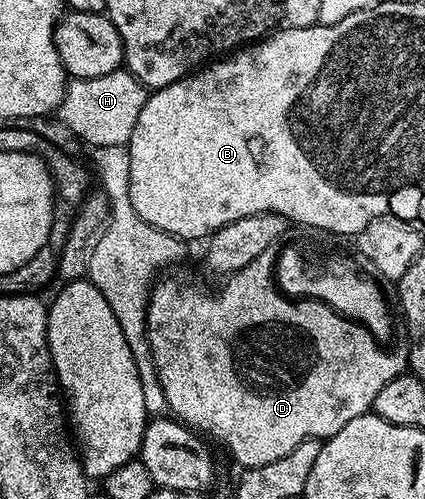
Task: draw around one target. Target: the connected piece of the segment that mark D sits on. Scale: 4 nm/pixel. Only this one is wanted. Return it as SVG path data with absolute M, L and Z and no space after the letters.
M282 235L278 243L270 243L270 247L266 247L266 251L262 251L262 255L254 259L254 263L242 267L242 271L232 274L223 282L224 290L217 297L203 297L192 285L179 285L176 281L164 281L165 279L157 280L152 287L152 294L148 296L148 342L154 367L158 371L158 383L162 383L162 391L166 391L169 410L193 430L201 434L209 433L214 440L221 441L225 451L244 469L266 467L266 463L274 463L274 459L282 459L290 455L290 451L294 451L294 447L298 447L298 443L303 441L333 437L335 433L342 431L342 427L346 427L346 423L350 423L350 419L358 419L363 413L369 412L374 398L378 396L378 391L382 391L382 387L386 387L390 379L394 379L409 368L408 353L384 349L374 329L364 319L360 319L360 315L336 311L330 305L326 305L324 300L314 299L314 295L310 293L288 291L282 285L282 281L276 279L280 277L278 247L282 251L284 243L286 243L286 235Z

